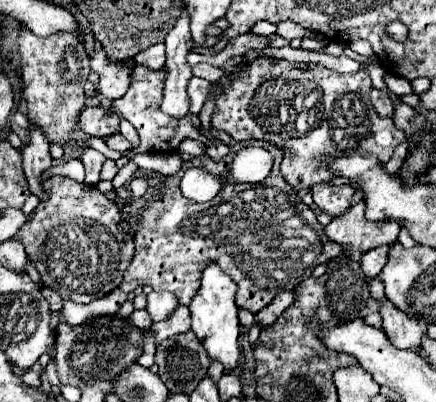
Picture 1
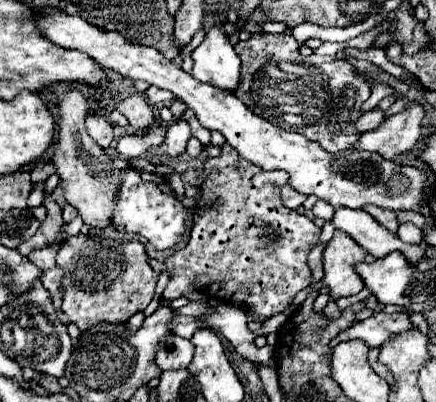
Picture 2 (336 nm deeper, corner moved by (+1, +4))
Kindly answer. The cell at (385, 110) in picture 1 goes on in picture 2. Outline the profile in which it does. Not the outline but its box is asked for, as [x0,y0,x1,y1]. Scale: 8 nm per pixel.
[356,108,384,134]

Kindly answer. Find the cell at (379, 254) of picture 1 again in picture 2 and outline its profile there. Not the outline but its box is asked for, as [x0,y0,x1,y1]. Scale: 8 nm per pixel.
[364,206,398,232]

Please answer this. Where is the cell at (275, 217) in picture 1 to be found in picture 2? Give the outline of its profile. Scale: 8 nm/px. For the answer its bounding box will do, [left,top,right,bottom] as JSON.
[162,144,322,318]

